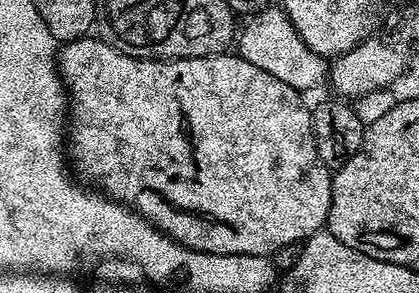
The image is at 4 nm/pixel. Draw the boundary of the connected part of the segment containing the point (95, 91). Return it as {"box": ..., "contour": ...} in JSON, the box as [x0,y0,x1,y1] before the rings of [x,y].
{"box":[59,37,333,257],"contour":[[[86,37],[68,40],[60,48],[59,70],[71,104],[71,118],[67,123],[67,155],[75,168],[76,178],[95,185],[96,190],[104,193],[114,203],[124,203],[126,207],[142,215],[150,225],[159,228],[164,235],[172,237],[176,243],[212,255],[271,257],[279,249],[292,243],[304,244],[305,240],[328,224],[333,175],[331,168],[319,157],[319,149],[315,145],[312,110],[308,106],[305,108],[305,103],[301,100],[304,99],[302,92],[285,85],[271,73],[244,60],[238,53],[194,59],[140,59],[117,51],[100,37]]]}

